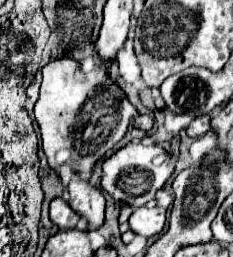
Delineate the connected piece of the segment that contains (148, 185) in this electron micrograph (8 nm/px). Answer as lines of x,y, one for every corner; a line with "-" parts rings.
128,143
122,149
114,151
102,163
102,187
114,197
118,203
126,203
130,207
142,207
154,199
156,191
172,175
174,165
170,153
166,153
160,145
142,145
142,143

